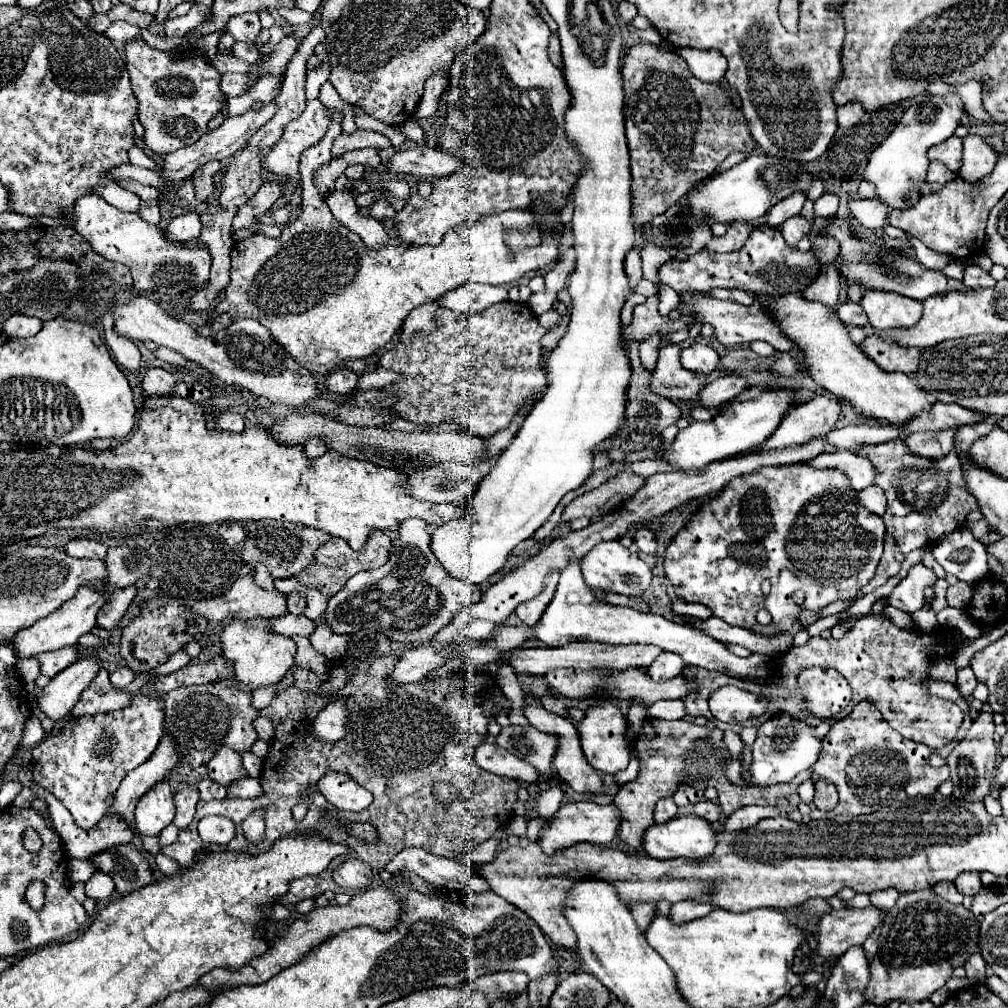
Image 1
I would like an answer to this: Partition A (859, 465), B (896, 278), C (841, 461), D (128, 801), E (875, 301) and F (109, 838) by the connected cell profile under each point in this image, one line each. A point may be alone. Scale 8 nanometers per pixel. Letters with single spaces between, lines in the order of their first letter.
A C
B
D
E
F

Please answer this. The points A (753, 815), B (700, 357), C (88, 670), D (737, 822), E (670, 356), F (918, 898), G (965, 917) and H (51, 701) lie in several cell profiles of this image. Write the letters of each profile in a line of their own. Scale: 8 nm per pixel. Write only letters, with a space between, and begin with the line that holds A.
A D
B
C H
E
F G

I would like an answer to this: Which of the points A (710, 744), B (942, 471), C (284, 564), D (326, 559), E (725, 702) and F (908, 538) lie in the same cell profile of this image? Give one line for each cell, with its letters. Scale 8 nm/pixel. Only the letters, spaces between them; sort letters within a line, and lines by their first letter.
A
B F
C
D
E

